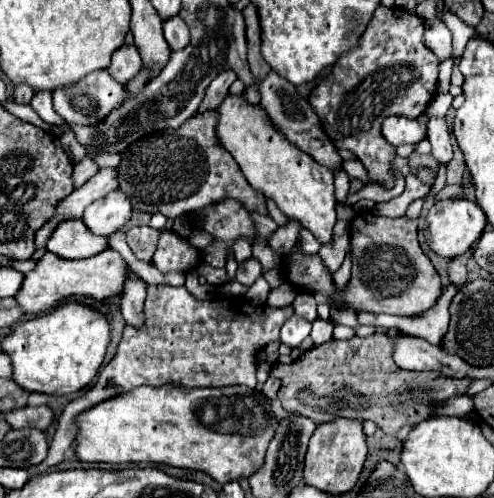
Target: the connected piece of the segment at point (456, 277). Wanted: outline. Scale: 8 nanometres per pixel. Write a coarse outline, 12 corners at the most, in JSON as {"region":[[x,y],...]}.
{"region":[[473,248],[448,265],[452,283],[467,282],[467,262]]}

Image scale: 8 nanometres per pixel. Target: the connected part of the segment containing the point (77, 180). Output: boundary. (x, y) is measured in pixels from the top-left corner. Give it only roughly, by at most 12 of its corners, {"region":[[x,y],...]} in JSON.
{"region":[[88,157],[74,167],[74,185],[84,185],[98,165]]}

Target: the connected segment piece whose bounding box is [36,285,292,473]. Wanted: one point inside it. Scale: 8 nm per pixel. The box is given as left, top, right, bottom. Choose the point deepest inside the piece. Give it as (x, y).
(216, 343)

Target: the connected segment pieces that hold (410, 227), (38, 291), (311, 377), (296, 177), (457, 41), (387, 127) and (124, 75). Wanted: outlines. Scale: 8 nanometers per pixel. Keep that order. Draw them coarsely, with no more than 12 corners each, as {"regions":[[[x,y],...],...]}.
{"regions":[[[408,217],[350,221],[344,289],[300,243],[284,257],[296,289],[354,313],[418,315],[440,275]],[[112,248],[66,261],[46,253],[24,273],[16,305],[48,311],[70,295],[122,293],[126,261]],[[386,333],[272,365],[286,411],[384,433],[434,417],[472,379],[398,369]],[[228,93],[218,143],[248,183],[328,243],[334,175]],[[444,5],[444,23],[454,37],[454,57],[460,57],[466,43],[474,35],[460,17]],[[386,117],[382,135],[394,147],[418,143],[426,129],[414,119]],[[136,45],[112,53],[108,71],[120,83],[130,81],[142,67]]]}

